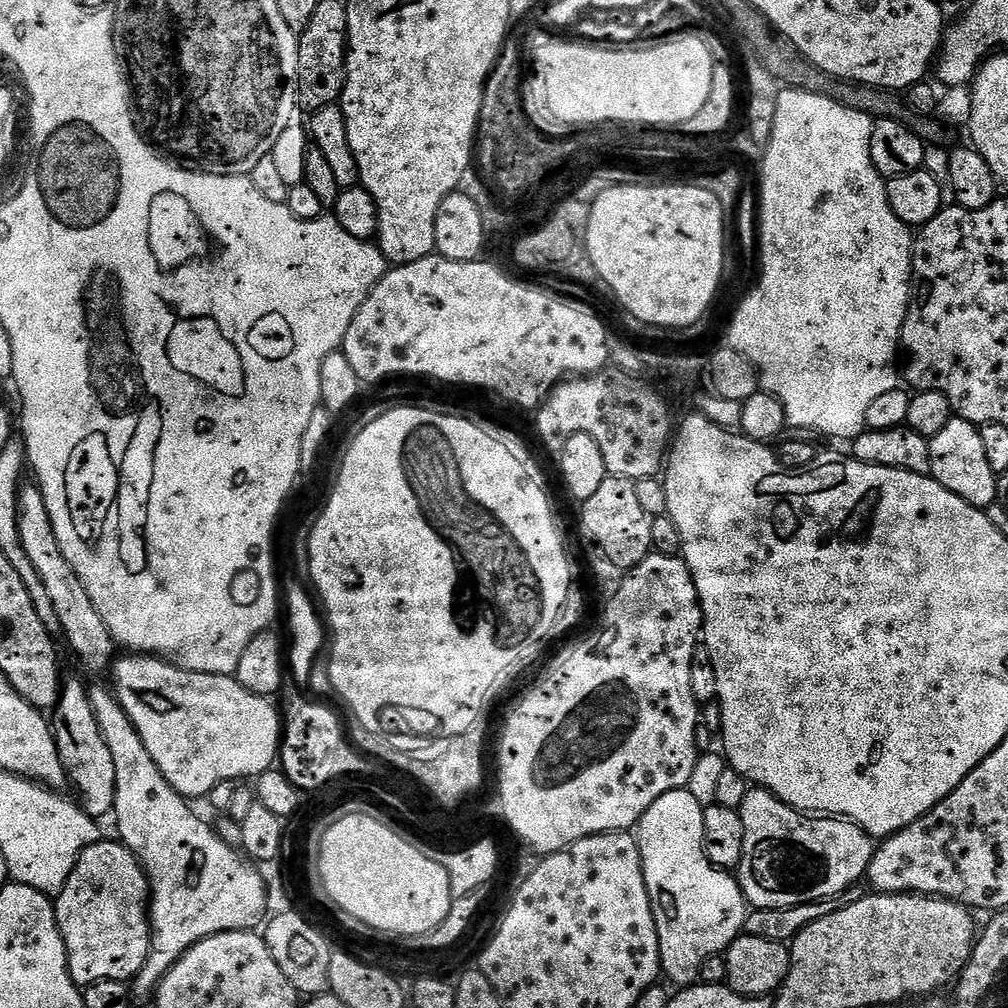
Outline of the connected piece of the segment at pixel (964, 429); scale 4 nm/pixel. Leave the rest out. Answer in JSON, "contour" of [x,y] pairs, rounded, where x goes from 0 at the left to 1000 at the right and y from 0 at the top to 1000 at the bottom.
{"contour":[[[945,412],[938,425],[921,438],[923,442],[923,466],[925,475],[929,476],[942,490],[950,490],[954,498],[973,506],[980,505],[989,499],[988,481],[990,469],[982,466],[982,458],[978,454],[978,445],[974,443],[974,431],[969,422],[958,419],[954,414]]]}

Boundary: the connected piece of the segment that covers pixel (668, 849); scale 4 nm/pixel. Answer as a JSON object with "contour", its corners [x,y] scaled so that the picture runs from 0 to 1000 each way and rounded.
{"contour":[[[674,782],[665,788],[657,788],[657,792],[653,792],[653,796],[649,796],[649,800],[645,800],[645,804],[641,804],[641,808],[637,808],[635,816],[629,825],[631,837],[635,840],[635,850],[637,851],[639,870],[641,871],[641,883],[645,887],[645,899],[653,923],[655,959],[658,967],[660,969],[664,968],[671,975],[671,978],[686,978],[694,972],[696,954],[700,954],[700,950],[713,948],[721,944],[723,938],[730,934],[731,929],[738,925],[738,913],[742,910],[744,904],[743,898],[738,892],[738,884],[734,881],[733,872],[725,864],[712,862],[702,854],[702,848],[698,842],[698,828],[696,827],[696,808],[698,804],[699,799],[694,798],[692,792],[688,792],[688,788],[685,788],[682,782]]]}

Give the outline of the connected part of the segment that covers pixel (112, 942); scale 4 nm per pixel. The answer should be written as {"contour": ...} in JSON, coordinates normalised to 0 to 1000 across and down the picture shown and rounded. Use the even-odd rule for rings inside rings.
{"contour":[[[99,832],[75,852],[69,871],[54,893],[58,923],[65,938],[69,970],[80,978],[106,972],[130,973],[139,965],[141,958],[145,958],[151,938],[147,869],[135,848],[124,837],[111,833]]]}

